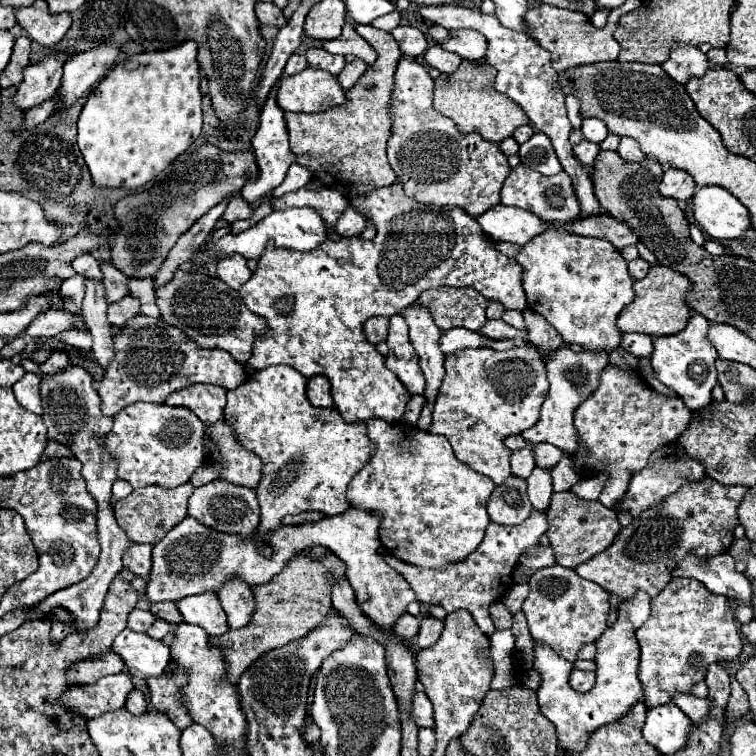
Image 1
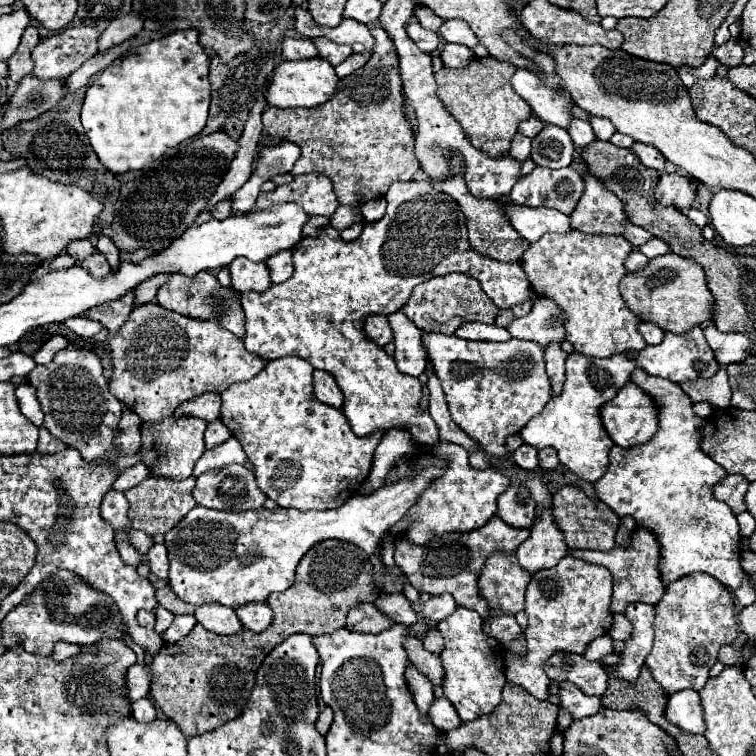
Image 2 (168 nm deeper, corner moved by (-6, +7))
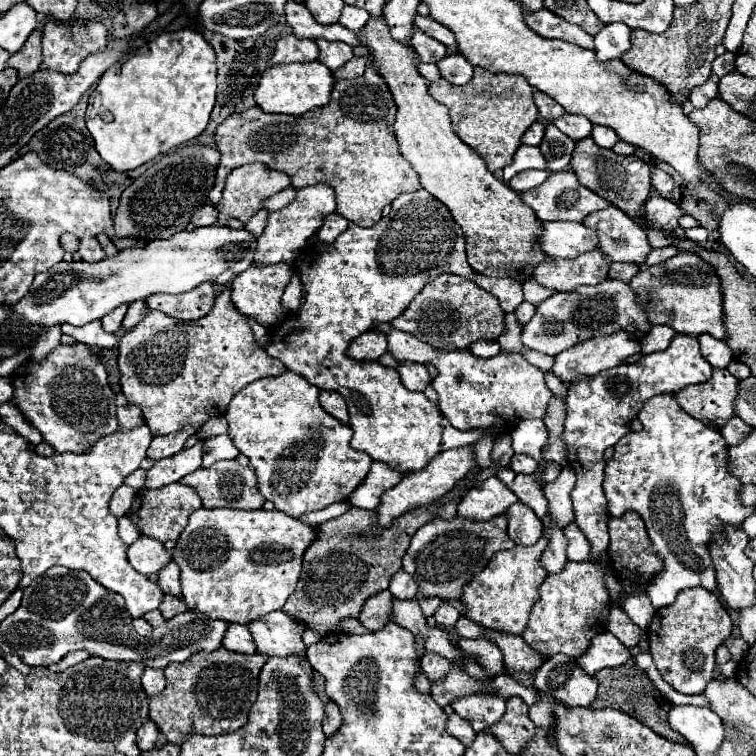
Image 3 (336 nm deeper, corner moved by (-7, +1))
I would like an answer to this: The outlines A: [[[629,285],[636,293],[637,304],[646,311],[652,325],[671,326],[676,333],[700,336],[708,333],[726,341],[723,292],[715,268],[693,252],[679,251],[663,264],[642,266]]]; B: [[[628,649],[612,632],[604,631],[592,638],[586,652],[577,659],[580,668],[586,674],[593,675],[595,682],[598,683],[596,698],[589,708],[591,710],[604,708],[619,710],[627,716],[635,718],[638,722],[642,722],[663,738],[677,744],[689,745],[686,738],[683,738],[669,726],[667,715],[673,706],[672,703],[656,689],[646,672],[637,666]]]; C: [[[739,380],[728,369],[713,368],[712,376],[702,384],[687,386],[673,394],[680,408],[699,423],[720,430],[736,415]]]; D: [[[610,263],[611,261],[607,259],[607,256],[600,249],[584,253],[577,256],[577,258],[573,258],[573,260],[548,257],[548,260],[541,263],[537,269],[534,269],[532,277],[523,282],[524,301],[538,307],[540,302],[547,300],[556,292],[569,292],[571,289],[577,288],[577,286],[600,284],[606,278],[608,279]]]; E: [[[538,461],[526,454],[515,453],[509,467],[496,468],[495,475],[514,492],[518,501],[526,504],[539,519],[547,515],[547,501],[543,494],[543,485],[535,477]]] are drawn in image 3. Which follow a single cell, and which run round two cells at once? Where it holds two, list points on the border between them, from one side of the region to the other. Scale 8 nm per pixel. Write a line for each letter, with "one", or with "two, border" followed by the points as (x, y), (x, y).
A: one
B: two, border (631, 657), (622, 665), (618, 665), (615, 668), (602, 668), (592, 674)
C: one
D: two, border (532, 277), (543, 285), (552, 287), (557, 291)
E: two, border (508, 467), (517, 473), (534, 475)

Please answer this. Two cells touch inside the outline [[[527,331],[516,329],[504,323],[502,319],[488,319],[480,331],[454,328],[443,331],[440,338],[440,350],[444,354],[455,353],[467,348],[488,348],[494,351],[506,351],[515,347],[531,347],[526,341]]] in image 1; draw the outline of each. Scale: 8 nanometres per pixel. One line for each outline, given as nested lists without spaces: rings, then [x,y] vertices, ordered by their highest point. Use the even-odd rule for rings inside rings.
[[[488,319],[486,323],[484,323],[483,328],[480,329],[478,333],[481,335],[485,335],[485,337],[489,337],[489,339],[496,340],[505,340],[505,339],[523,339],[526,340],[527,331],[516,329],[515,327],[504,323],[502,319]]]
[[[464,328],[443,331],[440,338],[440,350],[444,354],[455,353],[455,351],[462,351],[467,348],[488,348],[494,349],[494,351],[506,351],[521,346],[531,347],[532,344],[519,338],[505,340],[489,339],[489,337],[481,335],[478,331],[469,331]]]

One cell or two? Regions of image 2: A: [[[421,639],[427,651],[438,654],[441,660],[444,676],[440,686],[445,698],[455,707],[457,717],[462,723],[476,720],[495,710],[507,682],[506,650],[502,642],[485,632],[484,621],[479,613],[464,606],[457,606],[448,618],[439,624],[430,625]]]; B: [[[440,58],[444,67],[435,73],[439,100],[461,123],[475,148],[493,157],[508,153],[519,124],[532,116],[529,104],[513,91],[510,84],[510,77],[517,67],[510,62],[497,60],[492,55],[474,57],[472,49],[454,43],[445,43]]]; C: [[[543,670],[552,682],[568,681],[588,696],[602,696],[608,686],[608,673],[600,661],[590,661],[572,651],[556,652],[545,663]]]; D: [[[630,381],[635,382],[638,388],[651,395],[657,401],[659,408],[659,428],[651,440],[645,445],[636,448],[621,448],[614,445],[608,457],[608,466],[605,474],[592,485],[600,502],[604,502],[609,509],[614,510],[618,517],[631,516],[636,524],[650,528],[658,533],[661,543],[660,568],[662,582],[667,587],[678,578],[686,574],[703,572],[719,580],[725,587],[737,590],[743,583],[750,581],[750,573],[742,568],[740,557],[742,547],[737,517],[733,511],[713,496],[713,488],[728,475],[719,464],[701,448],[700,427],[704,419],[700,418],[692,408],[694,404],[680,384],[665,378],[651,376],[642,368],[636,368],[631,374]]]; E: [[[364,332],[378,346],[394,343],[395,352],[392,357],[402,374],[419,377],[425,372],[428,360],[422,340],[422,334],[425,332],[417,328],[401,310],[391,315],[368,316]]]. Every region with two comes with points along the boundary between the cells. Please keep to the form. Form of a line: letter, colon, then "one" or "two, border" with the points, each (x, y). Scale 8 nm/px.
A: two, border (436, 625), (443, 639), (440, 654)
B: two, border (473, 56), (462, 67), (444, 67)
C: one
D: one
E: two, border (388, 315), (387, 321), (393, 334), (392, 341)

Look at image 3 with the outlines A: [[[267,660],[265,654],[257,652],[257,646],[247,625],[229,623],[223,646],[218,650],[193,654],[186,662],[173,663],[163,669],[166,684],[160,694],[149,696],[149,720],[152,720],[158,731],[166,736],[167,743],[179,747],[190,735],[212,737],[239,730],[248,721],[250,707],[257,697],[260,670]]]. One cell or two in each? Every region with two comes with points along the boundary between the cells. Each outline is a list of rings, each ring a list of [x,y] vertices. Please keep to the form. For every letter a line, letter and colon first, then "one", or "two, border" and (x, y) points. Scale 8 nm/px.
A: two, border (223, 647), (237, 653), (256, 652)

